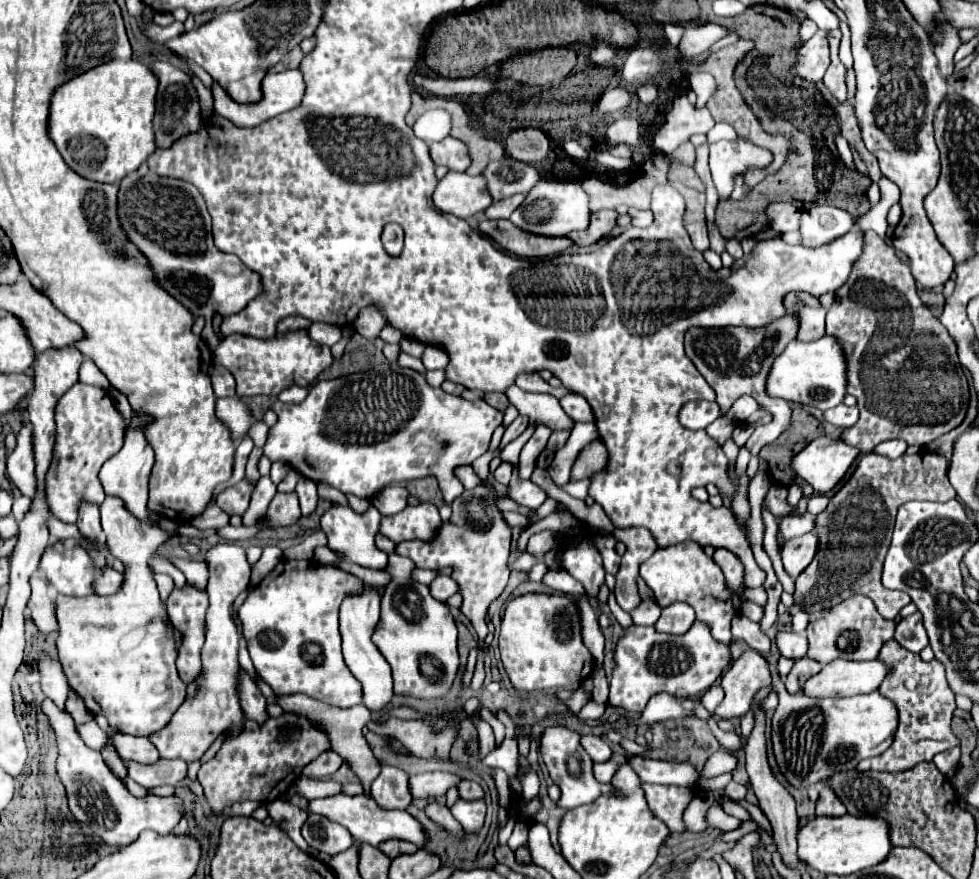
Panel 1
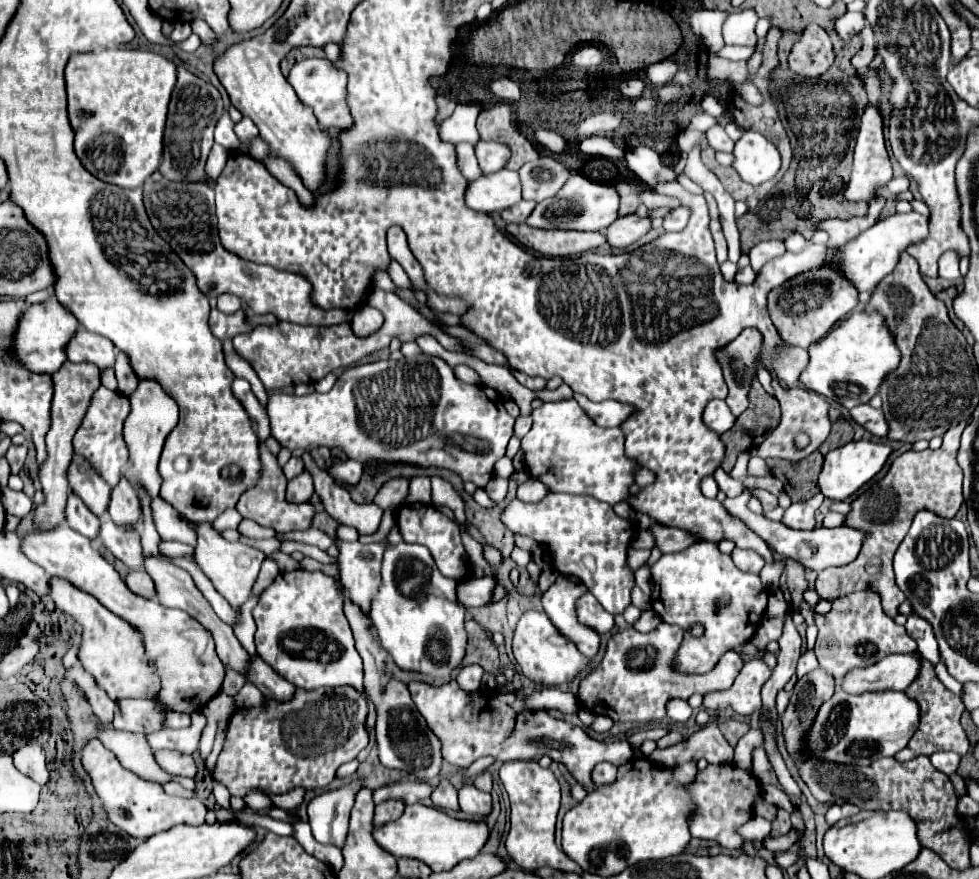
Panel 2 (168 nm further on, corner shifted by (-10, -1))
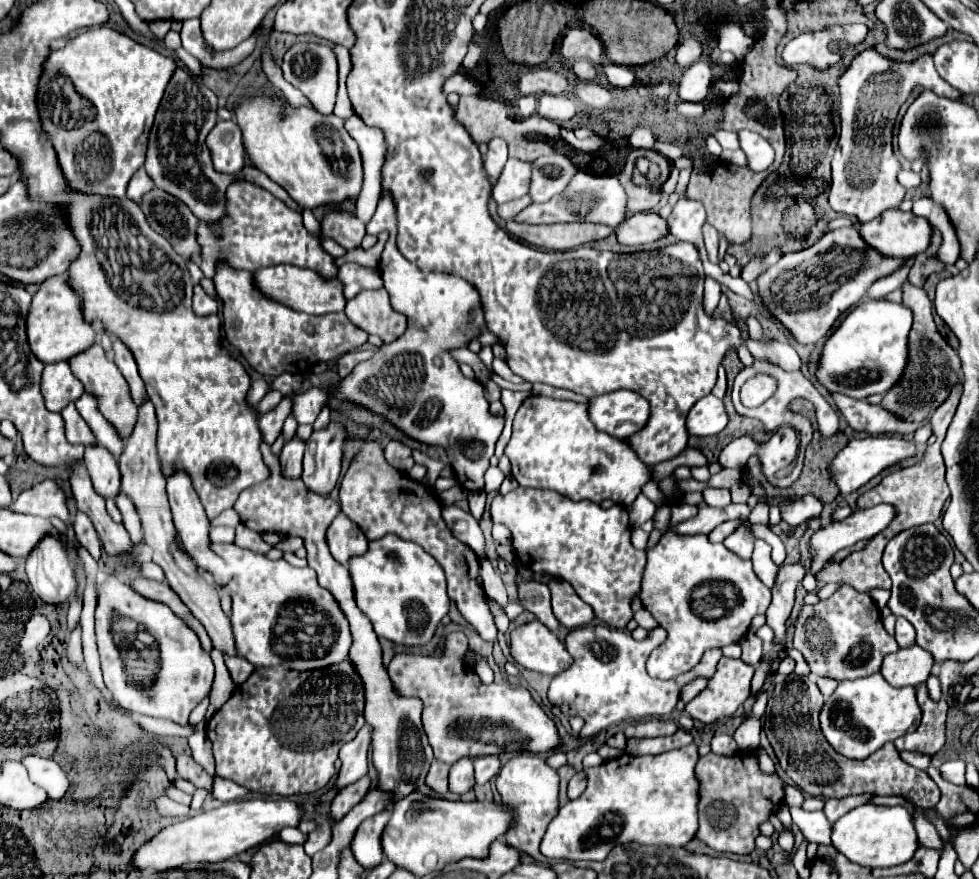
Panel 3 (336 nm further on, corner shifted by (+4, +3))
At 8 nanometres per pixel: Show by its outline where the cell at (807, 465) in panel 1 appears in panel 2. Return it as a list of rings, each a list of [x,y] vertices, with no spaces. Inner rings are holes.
[[[852,441],[844,447],[832,449],[826,457],[824,457],[824,467],[818,479],[820,491],[824,493],[824,497],[828,499],[836,499],[836,501],[844,501],[850,495],[854,495],[862,485],[866,485],[870,479],[874,479],[884,463],[888,461],[888,457],[892,455],[892,445],[888,443],[874,443],[874,441]]]

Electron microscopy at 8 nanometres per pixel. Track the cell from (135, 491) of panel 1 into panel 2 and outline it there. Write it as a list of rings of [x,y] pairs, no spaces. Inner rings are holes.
[[[140,379],[130,399],[130,413],[124,421],[124,441],[130,451],[130,461],[124,477],[132,485],[144,485],[152,497],[158,495],[162,479],[158,473],[158,461],[162,453],[162,445],[166,435],[176,427],[178,423],[178,405],[176,401],[166,395],[166,391],[160,387],[158,381],[152,379]]]

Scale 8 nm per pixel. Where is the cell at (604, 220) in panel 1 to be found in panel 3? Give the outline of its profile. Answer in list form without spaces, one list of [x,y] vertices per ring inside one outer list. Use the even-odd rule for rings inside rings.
[[[652,211],[634,213],[614,229],[614,235],[618,237],[620,245],[650,243],[666,235],[666,221]]]

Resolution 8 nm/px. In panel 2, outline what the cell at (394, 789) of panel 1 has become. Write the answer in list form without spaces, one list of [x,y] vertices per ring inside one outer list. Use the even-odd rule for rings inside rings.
[[[384,801],[380,805],[376,805],[376,811],[374,811],[374,825],[376,827],[382,827],[390,821],[396,821],[404,811],[404,803],[400,801]]]

